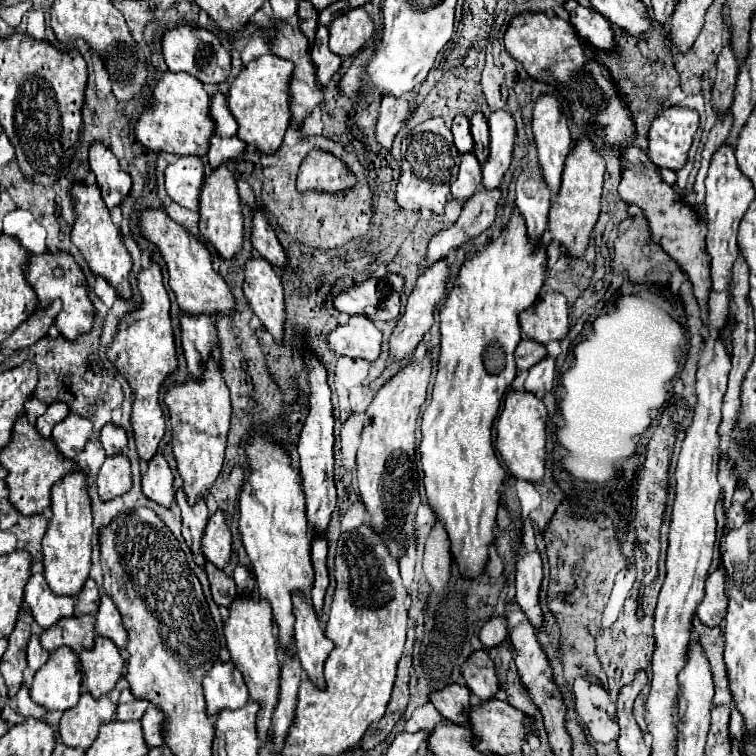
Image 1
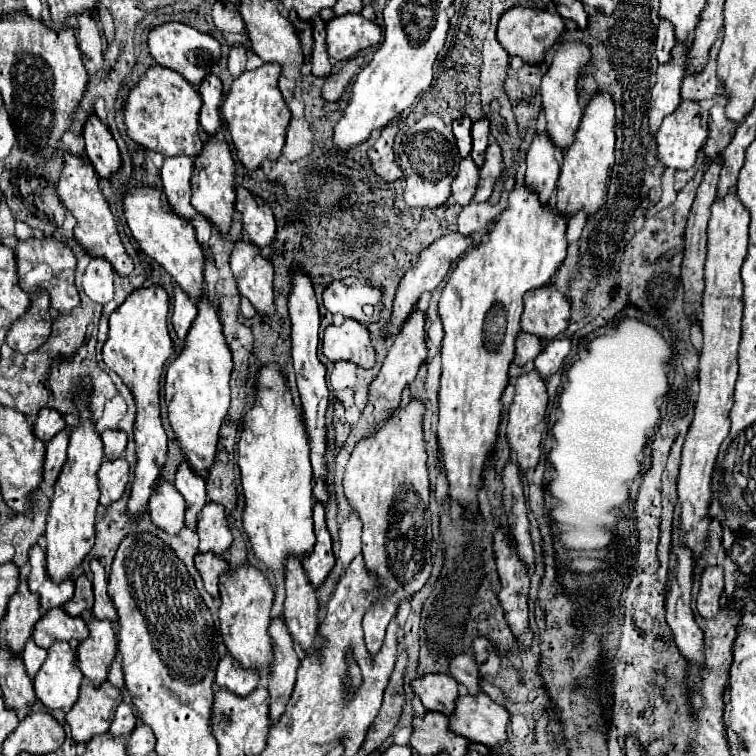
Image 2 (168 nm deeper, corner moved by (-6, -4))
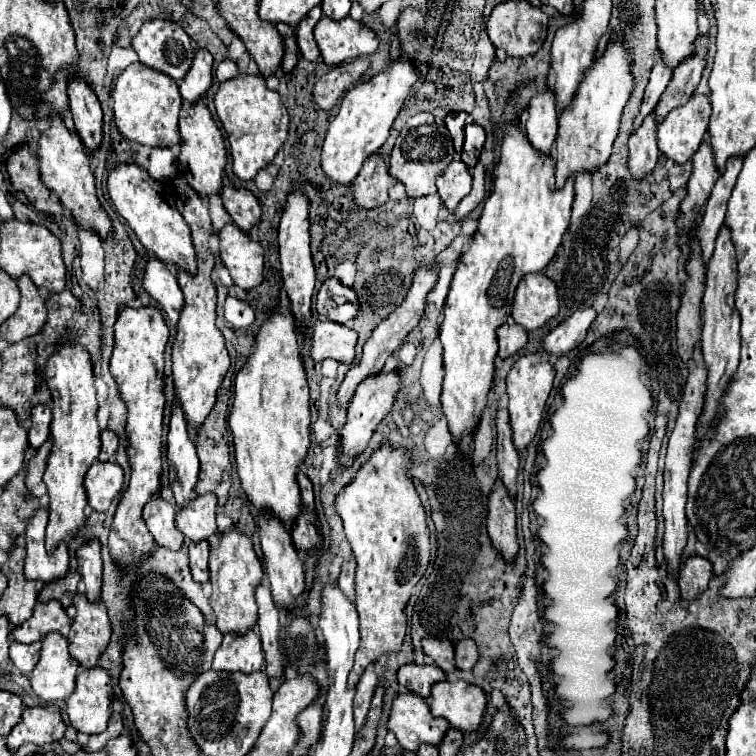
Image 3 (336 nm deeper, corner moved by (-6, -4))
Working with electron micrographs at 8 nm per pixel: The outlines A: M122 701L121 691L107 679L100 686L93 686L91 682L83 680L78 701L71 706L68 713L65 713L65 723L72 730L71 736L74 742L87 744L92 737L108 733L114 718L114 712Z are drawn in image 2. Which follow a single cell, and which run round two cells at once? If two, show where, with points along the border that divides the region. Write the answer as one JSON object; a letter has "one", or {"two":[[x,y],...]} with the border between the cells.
{"A":"one"}

